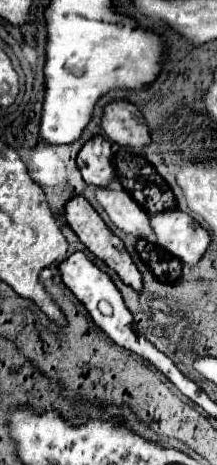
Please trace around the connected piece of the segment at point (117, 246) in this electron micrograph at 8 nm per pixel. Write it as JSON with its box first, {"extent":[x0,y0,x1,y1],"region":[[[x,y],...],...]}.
{"extent":[65,195,143,291],"region":[[[77,195],[75,199],[71,199],[65,207],[65,215],[67,215],[67,221],[71,225],[71,229],[77,233],[77,237],[81,239],[81,243],[97,257],[101,259],[103,263],[107,263],[119,277],[125,285],[133,287],[135,291],[143,291],[143,279],[141,279],[141,273],[137,271],[131,255],[125,251],[125,245],[119,237],[115,237],[109,227],[103,223],[103,219],[99,217],[99,213],[89,205],[89,201],[83,197],[83,195]]]}

